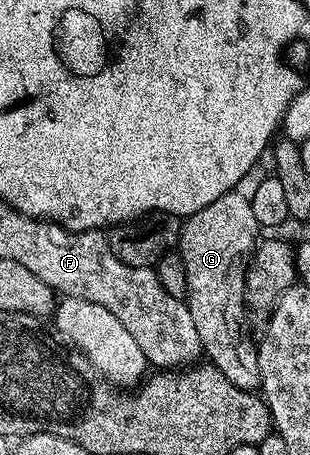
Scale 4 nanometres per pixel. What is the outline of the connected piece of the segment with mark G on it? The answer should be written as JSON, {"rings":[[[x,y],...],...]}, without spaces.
{"rings":[[[232,191],[221,195],[221,199],[213,199],[209,207],[201,207],[191,217],[182,222],[179,231],[177,252],[185,267],[185,283],[187,294],[185,300],[193,324],[197,327],[197,335],[201,337],[206,360],[242,389],[252,391],[259,389],[259,351],[254,340],[243,334],[243,311],[245,312],[244,270],[245,259],[255,252],[256,244],[261,237],[261,226],[253,215],[250,196],[243,191]]]}

